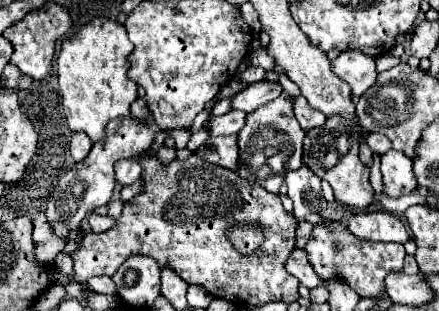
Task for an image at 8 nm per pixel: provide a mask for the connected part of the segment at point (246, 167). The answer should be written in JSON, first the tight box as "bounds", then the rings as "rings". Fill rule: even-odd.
{"bounds":[237,93,305,193],"rings":[[[285,93],[271,101],[269,105],[253,111],[247,115],[247,123],[237,135],[239,139],[239,169],[237,173],[255,185],[261,185],[269,193],[279,193],[285,173],[299,169],[303,165],[303,137],[305,131],[299,127],[293,105],[285,99]]]}

